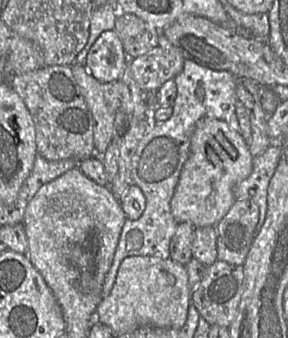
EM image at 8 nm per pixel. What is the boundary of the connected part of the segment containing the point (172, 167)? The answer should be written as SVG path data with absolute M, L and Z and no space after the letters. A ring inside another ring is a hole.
M185 59L183 70L174 77L177 95L171 117L150 127L131 157L131 180L142 190L146 206L138 219L127 218L124 222L111 267L104 278L102 297L110 293L124 258L137 255L170 258L170 241L179 224L172 214L170 202L189 157L192 134L197 122L206 116L223 120L231 129L238 131L236 87L239 78L230 72L212 70Z

